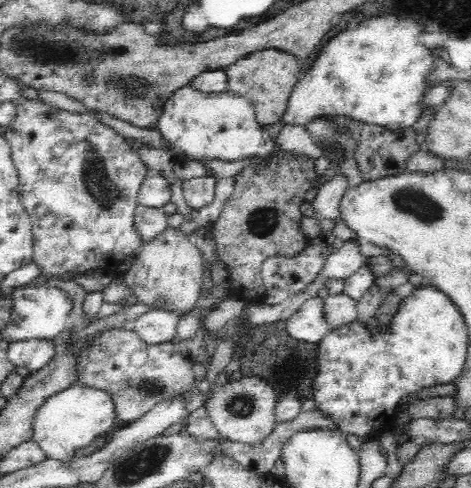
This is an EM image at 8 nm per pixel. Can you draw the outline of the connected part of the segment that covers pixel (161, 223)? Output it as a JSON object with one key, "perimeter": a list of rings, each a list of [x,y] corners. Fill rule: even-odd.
{"perimeter":[[[139,205],[134,214],[134,229],[142,246],[160,238],[168,230],[168,217],[162,209]]]}

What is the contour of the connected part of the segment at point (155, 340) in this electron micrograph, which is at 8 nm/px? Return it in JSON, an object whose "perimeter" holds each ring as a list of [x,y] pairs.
{"perimeter":[[[149,308],[148,312],[130,324],[130,330],[148,345],[171,343],[177,334],[178,323],[178,317],[174,313]]]}

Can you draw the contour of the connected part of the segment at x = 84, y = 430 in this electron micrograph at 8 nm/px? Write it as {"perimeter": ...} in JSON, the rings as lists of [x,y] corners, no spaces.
{"perimeter":[[[74,384],[66,390],[55,391],[40,404],[32,422],[32,436],[47,457],[70,460],[74,457],[74,450],[108,432],[114,419],[114,405],[106,391]]]}

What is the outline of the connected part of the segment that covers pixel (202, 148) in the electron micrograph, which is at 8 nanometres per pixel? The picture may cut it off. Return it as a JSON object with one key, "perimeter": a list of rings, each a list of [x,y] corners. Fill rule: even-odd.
{"perimeter":[[[190,87],[177,90],[166,101],[157,128],[161,136],[175,148],[181,149],[189,160],[218,158],[232,162],[250,154],[267,154],[275,144],[266,133],[262,133],[246,100],[234,97],[228,91],[202,95]]]}

